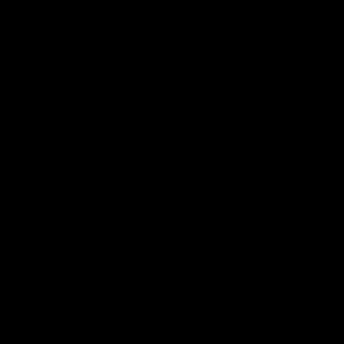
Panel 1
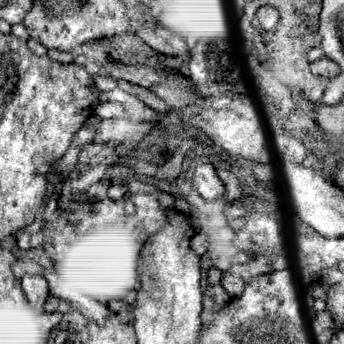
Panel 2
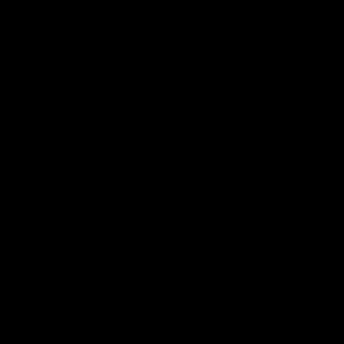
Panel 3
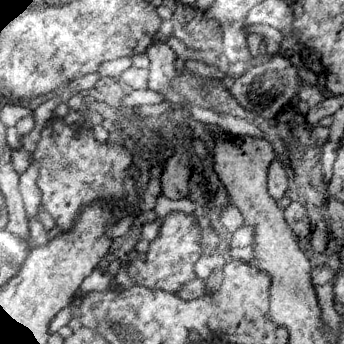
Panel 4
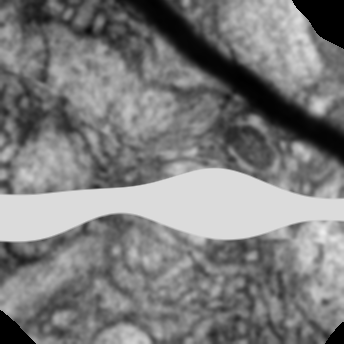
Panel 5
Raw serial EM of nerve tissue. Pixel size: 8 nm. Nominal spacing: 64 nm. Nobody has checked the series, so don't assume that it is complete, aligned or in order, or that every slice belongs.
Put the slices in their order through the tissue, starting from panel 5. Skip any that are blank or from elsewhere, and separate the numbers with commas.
5, 4, 2

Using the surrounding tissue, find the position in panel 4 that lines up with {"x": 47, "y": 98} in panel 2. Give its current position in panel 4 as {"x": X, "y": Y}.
{"x": 111, "y": 18}

